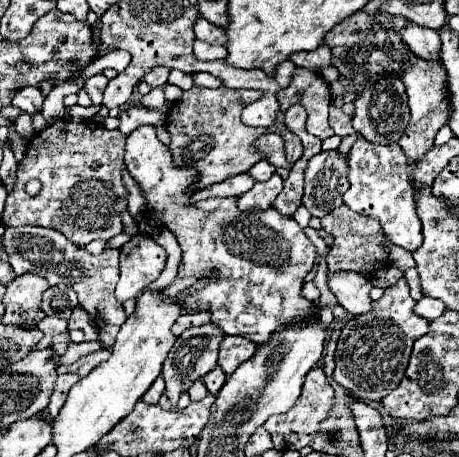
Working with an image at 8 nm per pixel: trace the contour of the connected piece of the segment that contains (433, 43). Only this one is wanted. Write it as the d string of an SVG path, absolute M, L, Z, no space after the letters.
M407 22L407 28L403 28L401 38L409 46L409 50L423 60L437 60L441 56L439 34L429 28Z

